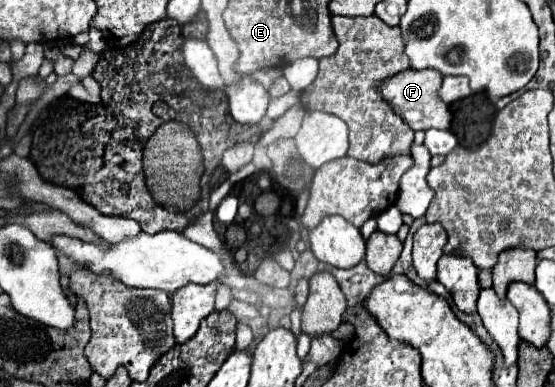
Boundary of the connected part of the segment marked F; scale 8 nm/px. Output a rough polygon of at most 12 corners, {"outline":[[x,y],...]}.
{"outline":[[401,71],[381,97],[415,131],[449,129],[441,73]]}

